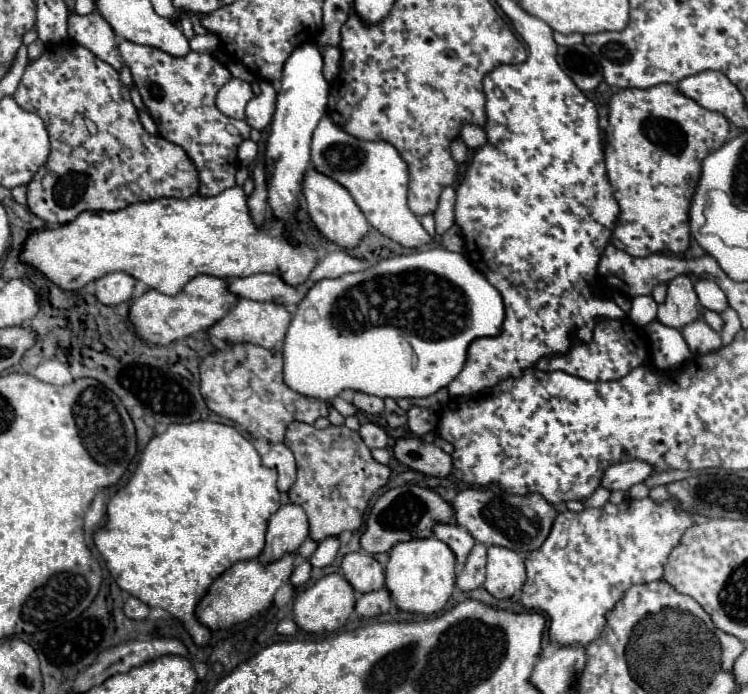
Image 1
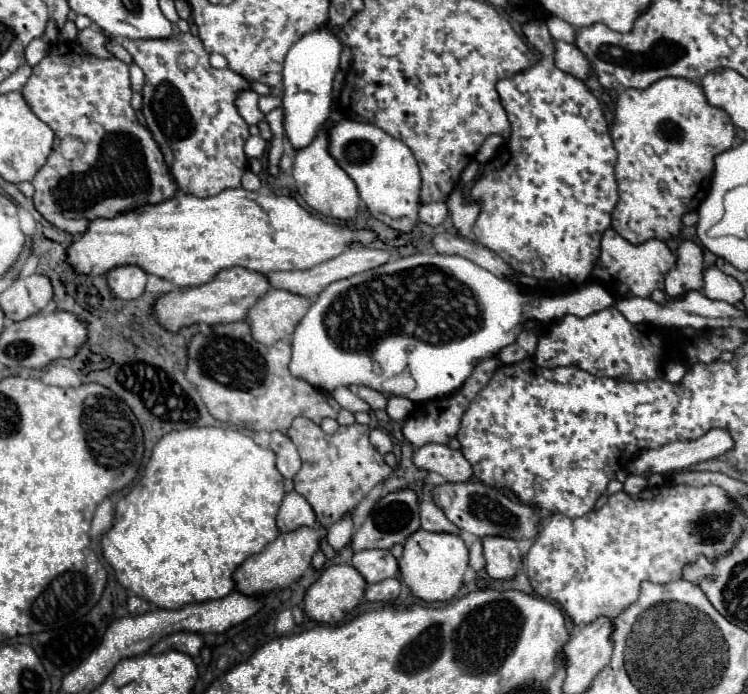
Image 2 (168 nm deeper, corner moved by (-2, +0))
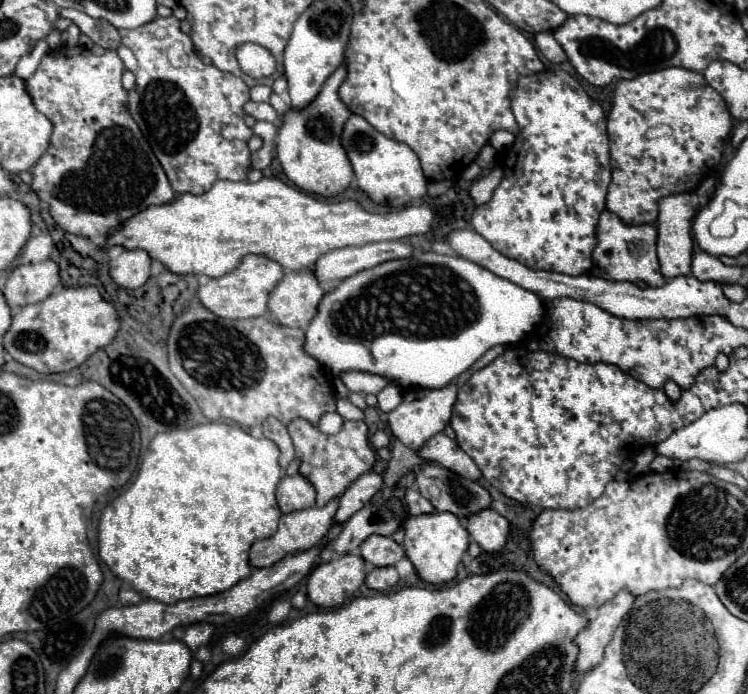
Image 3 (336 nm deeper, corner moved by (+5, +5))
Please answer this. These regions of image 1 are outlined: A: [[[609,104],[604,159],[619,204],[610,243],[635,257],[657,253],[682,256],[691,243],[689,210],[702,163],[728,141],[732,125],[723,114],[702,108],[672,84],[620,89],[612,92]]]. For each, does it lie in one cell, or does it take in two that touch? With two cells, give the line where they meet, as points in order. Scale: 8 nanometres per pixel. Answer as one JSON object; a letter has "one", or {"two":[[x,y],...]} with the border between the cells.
{"A":"one"}

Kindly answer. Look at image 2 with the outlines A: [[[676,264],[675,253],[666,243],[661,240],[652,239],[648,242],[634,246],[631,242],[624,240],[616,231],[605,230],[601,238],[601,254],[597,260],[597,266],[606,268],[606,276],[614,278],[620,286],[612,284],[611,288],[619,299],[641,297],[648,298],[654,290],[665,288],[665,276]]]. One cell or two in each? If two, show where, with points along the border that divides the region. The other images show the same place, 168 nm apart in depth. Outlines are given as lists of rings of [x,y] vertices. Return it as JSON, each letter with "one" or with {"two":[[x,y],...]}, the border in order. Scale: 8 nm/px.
{"A":"one"}

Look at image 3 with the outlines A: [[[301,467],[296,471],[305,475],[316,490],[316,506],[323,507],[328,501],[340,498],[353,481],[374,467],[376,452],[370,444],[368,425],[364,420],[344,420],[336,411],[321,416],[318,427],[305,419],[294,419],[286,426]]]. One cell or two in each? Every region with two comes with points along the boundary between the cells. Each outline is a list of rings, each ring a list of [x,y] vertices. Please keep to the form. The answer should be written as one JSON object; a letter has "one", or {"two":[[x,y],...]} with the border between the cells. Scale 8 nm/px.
{"A":{"two":[[344,420],[340,429],[334,433],[326,433],[317,428]]}}

